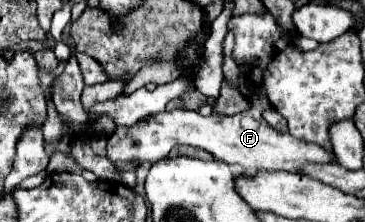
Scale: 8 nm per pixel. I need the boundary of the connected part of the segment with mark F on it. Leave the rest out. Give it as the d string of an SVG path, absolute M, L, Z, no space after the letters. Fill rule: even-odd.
M258 89L252 97L252 107L238 115L208 115L202 117L198 111L188 109L172 109L150 115L146 121L138 121L134 127L116 129L114 135L108 139L108 159L112 163L126 163L132 159L156 163L164 159L172 147L176 145L192 145L200 147L214 155L214 159L224 161L228 165L242 167L244 171L286 171L286 173L300 173L306 163L336 163L332 151L316 145L294 139L290 133L274 131L264 119L262 111L268 107L266 95Z

